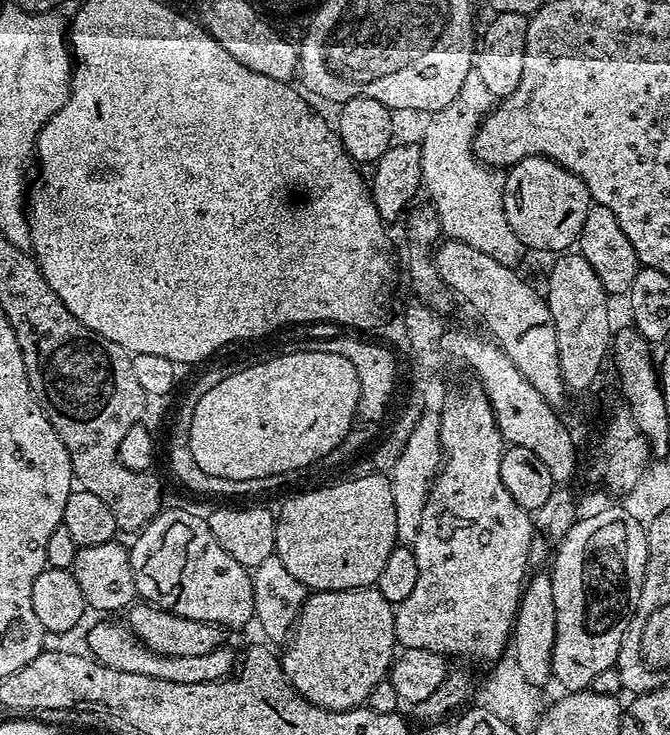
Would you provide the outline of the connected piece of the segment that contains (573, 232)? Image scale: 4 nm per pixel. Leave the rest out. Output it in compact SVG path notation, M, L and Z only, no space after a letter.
M531 156L522 162L512 165L507 169L504 178L504 209L506 210L506 222L510 222L510 230L518 234L518 238L524 243L525 249L536 252L552 252L551 254L564 254L568 248L577 243L582 230L582 222L586 222L586 214L594 201L588 193L588 187L570 170L566 170L558 162L554 162L545 156Z

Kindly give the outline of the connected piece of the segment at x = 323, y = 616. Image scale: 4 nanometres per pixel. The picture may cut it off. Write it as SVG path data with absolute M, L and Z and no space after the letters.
M374 586L311 593L287 641L288 649L282 652L286 678L296 692L323 709L365 705L374 686L387 677L396 656L394 616L394 606Z

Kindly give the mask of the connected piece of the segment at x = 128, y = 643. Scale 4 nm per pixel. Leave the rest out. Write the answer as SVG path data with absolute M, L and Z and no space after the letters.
M102 622L92 627L86 638L90 648L89 653L108 668L132 674L143 674L146 677L162 678L163 681L179 682L182 685L198 685L199 682L222 680L235 667L236 656L235 654L233 656L227 646L218 647L209 654L160 655L137 639L127 625L120 624Z

